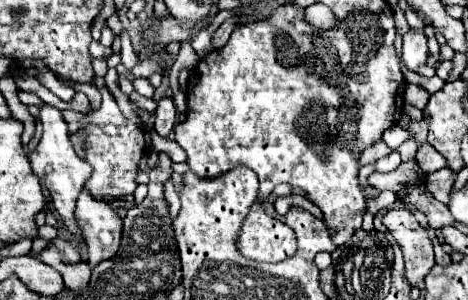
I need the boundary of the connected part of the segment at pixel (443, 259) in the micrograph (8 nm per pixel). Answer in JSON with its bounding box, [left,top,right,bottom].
[431,235,451,266]

